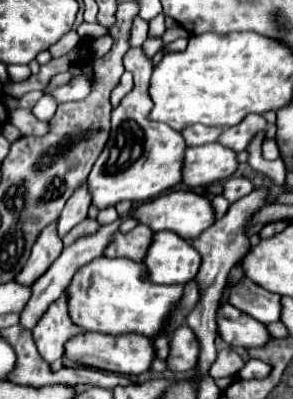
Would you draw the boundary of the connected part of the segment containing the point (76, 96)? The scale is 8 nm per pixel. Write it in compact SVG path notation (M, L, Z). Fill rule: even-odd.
M77 76L73 78L69 84L65 86L57 86L53 92L49 92L57 104L63 104L63 102L71 102L71 100L81 100L89 94L89 86L93 82L93 76L87 78L87 76Z

